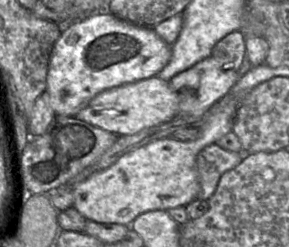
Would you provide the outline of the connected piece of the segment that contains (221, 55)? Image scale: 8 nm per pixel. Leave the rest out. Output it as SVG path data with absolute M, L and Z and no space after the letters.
M235 31L217 42L211 57L217 60L223 70L238 72L246 53L246 40L243 32Z

